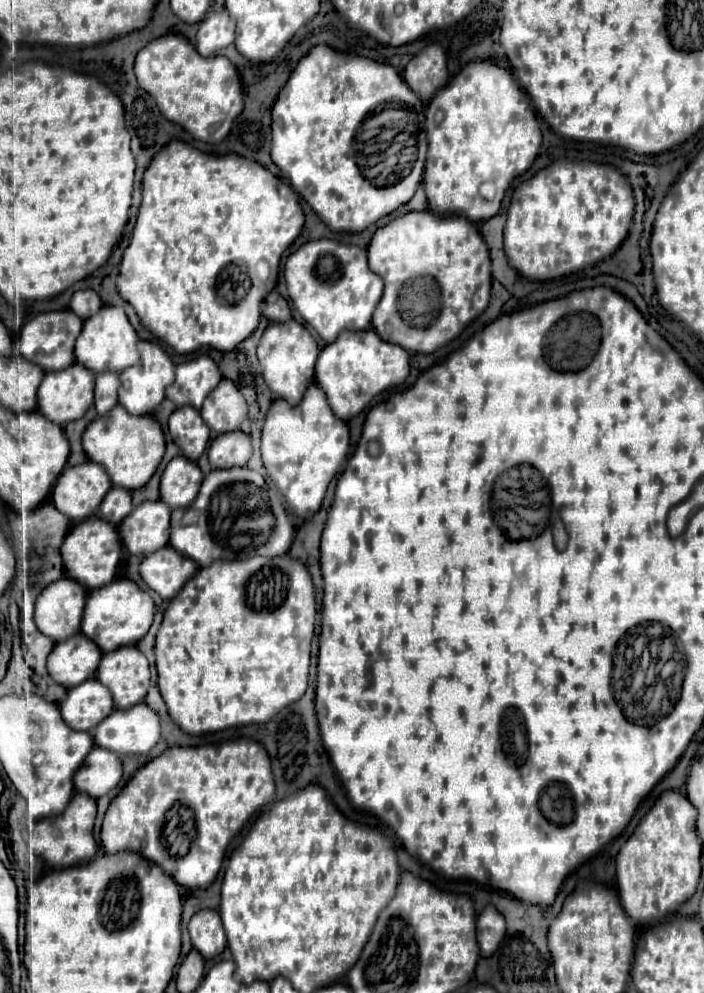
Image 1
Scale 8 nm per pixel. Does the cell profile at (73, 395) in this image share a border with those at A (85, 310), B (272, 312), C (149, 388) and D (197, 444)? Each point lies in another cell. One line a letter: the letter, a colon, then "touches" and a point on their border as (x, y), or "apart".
A: apart
B: apart
C: apart
D: apart

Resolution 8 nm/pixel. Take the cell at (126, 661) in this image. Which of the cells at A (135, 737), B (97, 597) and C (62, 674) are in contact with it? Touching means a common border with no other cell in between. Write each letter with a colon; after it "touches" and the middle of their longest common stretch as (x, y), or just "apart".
A: touches (129, 707)
B: touches (118, 648)
C: touches (98, 664)

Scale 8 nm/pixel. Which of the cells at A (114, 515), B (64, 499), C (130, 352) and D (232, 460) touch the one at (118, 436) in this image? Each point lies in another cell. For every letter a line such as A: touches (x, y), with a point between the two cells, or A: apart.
A: touches (121, 487)
B: touches (103, 468)
C: apart
D: apart

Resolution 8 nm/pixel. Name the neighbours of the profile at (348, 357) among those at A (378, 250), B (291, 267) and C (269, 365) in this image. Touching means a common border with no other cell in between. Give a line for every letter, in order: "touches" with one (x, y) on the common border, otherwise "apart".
A: touches (389, 341)
B: touches (342, 332)
C: touches (315, 363)

